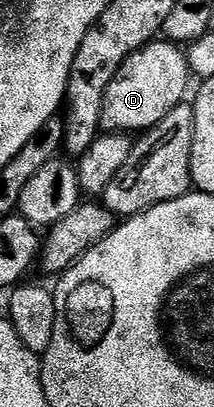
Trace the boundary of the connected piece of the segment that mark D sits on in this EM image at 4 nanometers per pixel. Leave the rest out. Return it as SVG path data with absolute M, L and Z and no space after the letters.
M156 38L144 48L139 48L121 66L115 80L105 90L105 102L101 106L103 132L142 134L150 132L178 104L188 99L187 87L193 81L193 73L187 64L186 51L178 44Z

